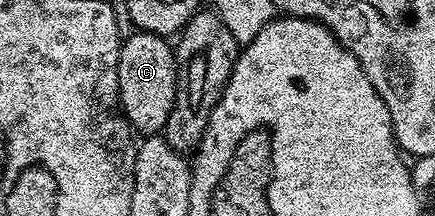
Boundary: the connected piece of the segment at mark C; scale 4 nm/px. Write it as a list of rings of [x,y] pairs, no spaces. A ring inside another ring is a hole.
[[[134,32],[121,43],[119,96],[125,119],[141,136],[164,131],[177,99],[177,56],[170,39],[159,34]]]

